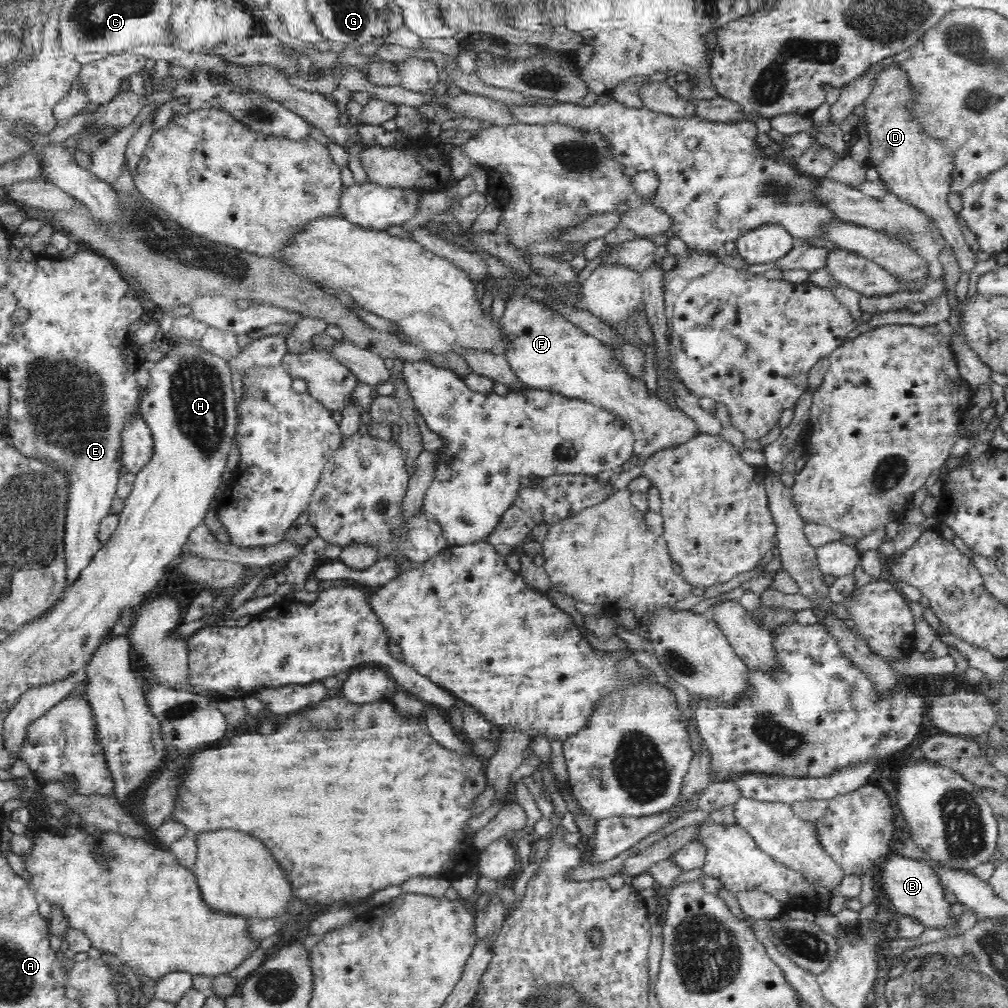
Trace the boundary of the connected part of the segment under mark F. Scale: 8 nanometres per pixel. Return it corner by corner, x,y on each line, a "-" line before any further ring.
513,296
502,306
502,329
508,333
514,350
506,354
514,373
520,377
525,386
532,389
551,390
568,398
579,398
600,409
607,410
621,418
635,434
633,446
634,460
645,459
658,450
676,446
696,438
702,434
702,429
686,411
670,406
668,401
650,392
642,377
636,377
628,371
624,363
618,361
613,349
603,344
601,340
587,335
579,326
568,321
560,312
552,310
539,302
523,296

